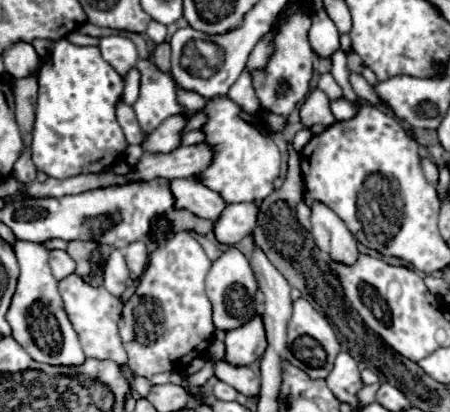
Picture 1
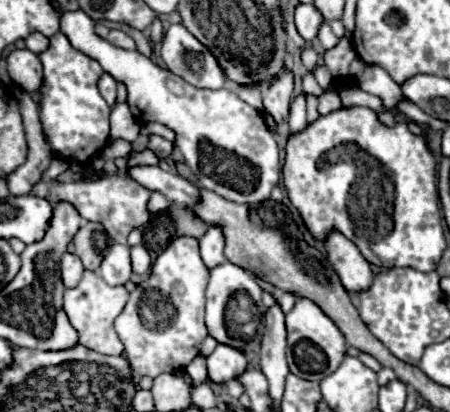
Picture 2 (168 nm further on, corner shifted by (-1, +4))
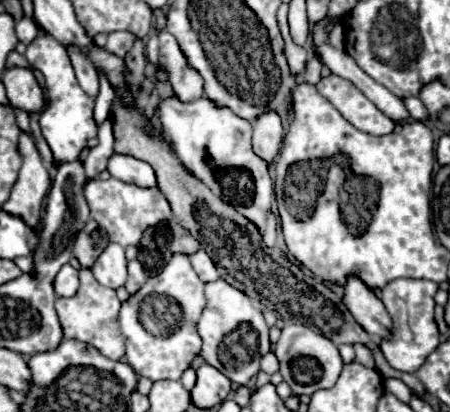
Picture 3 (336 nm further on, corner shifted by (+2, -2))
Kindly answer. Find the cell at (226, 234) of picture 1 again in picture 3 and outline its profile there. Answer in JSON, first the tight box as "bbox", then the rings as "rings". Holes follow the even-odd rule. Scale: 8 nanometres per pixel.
{"bbox":[189,249,219,281],"rings":[[[199,249],[199,251],[197,251],[195,255],[191,255],[189,259],[191,259],[191,265],[193,265],[195,273],[197,273],[203,281],[215,281],[215,279],[219,279],[219,273],[217,273],[215,263],[211,261],[211,257],[209,257],[203,249]]]}

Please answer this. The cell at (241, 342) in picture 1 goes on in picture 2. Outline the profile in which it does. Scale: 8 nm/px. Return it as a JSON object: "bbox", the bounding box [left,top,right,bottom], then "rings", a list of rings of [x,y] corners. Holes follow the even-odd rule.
{"bbox":[208,345,248,383],"rings":[[[218,345],[208,357],[208,379],[214,383],[228,383],[244,373],[248,357],[230,349],[228,345]]]}

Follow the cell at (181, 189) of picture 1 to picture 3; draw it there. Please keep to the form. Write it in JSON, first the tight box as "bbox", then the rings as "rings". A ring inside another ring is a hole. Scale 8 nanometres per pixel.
{"bbox":[107,153,157,187],"rings":[[[113,153],[109,159],[107,171],[111,173],[111,177],[125,181],[125,183],[135,183],[137,187],[157,187],[153,167],[131,155]]]}

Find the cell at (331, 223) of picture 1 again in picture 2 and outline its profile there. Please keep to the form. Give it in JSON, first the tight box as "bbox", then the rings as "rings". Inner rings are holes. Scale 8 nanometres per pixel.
{"bbox":[324,233,374,295],"rings":[[[330,233],[324,247],[332,269],[350,295],[358,295],[370,289],[374,271],[370,263],[362,257],[362,253],[358,253],[358,247],[352,241],[342,237],[342,233]]]}

